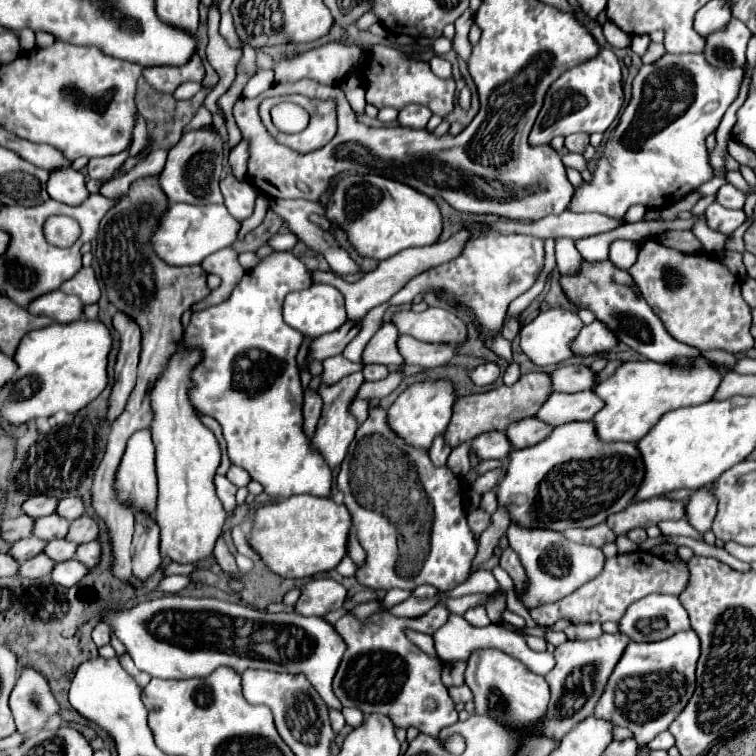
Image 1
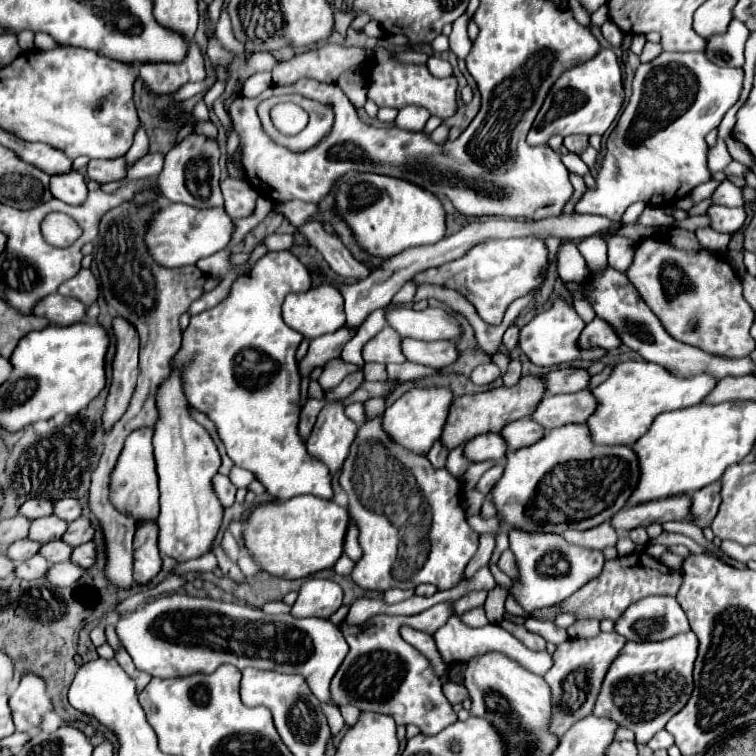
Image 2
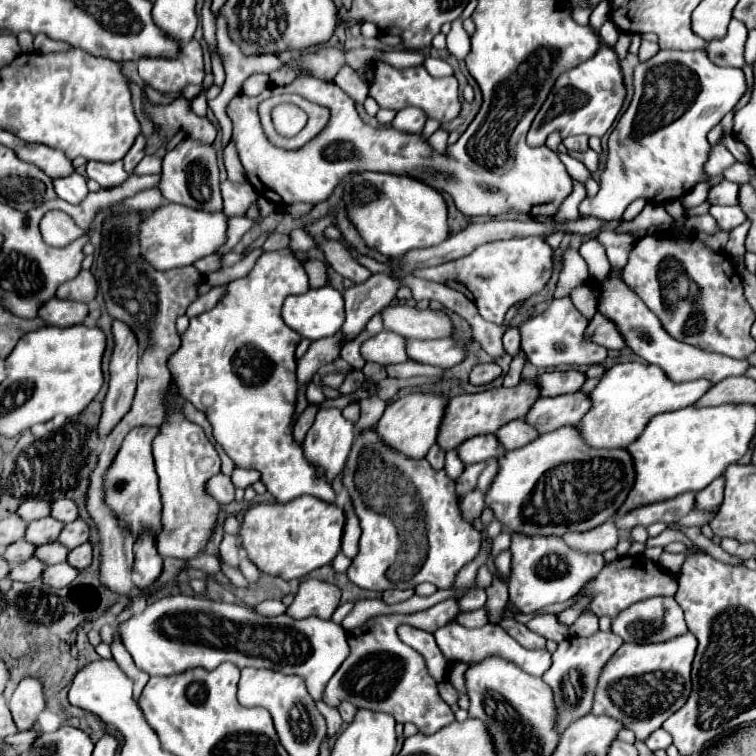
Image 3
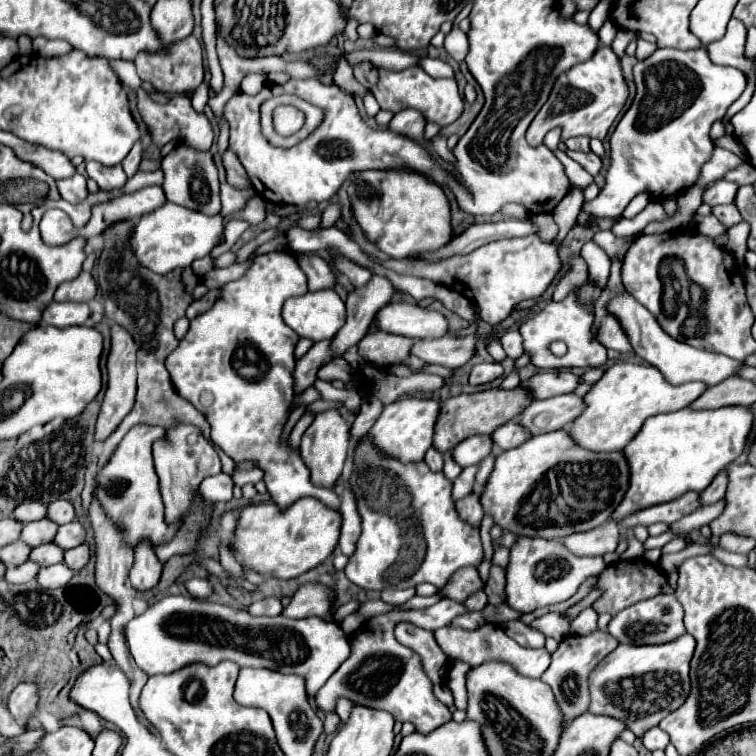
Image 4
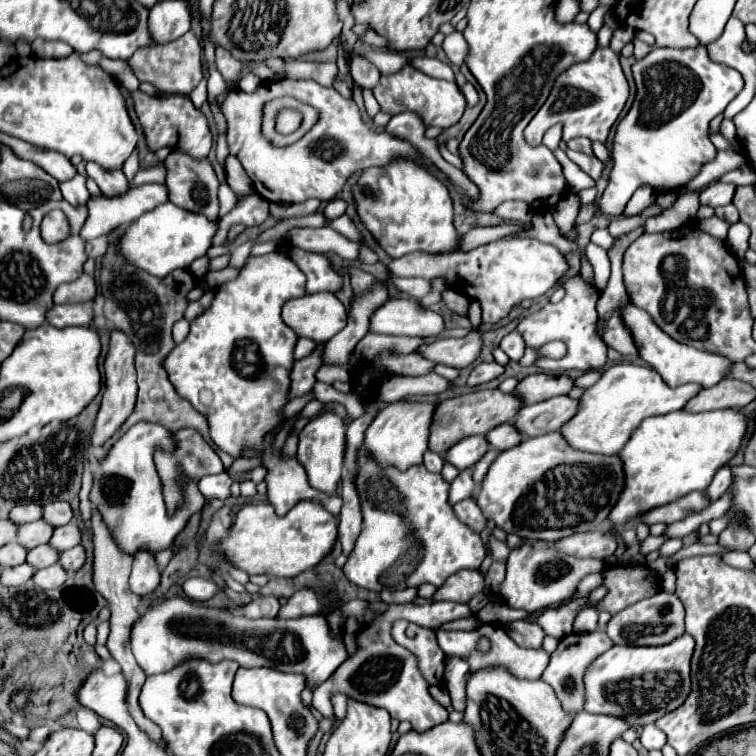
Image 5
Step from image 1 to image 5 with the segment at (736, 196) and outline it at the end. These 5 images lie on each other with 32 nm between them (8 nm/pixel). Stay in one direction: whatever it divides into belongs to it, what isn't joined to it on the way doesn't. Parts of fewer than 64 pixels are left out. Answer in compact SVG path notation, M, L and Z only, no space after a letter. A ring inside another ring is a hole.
M714 182L710 186L706 186L704 190L700 190L700 204L718 208L718 206L726 206L732 202L732 192L736 190L734 184L722 184L722 182Z

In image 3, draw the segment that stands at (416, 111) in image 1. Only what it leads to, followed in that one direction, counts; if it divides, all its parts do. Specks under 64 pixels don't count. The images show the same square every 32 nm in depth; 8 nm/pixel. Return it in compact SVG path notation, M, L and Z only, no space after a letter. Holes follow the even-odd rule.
M404 108L392 120L392 128L408 134L422 134L422 124L426 124L426 114L420 108Z

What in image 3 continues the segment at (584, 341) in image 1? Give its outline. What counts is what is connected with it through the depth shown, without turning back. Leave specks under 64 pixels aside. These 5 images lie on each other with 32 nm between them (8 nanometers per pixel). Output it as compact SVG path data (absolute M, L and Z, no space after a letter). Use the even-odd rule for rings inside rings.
M600 312L594 314L594 318L592 318L590 326L588 326L588 338L592 338L596 344L600 344L600 346L604 346L608 350L610 348L612 350L628 348L624 336L618 332L618 326Z

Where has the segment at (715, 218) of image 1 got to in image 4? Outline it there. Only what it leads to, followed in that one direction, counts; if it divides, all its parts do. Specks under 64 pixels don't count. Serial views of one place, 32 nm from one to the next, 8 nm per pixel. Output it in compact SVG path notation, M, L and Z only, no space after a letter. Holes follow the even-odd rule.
M728 204L728 206L714 206L712 208L712 214L724 224L724 226L734 226L738 222L742 222L742 216L740 212L734 208L734 204Z

